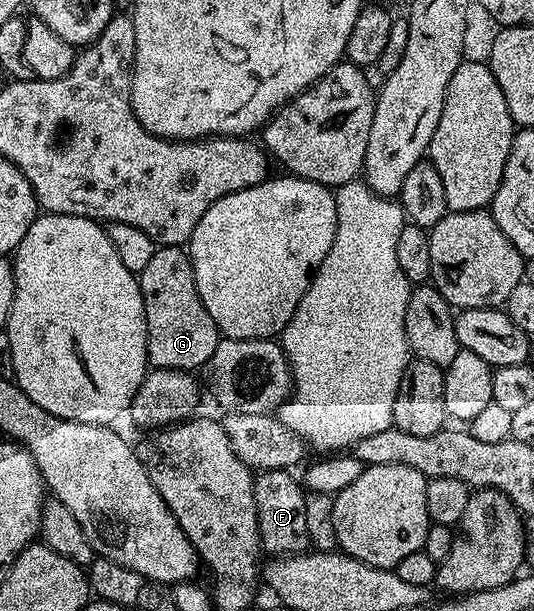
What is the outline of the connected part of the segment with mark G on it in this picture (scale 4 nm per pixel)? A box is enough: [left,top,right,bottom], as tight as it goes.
[139,245,219,372]

